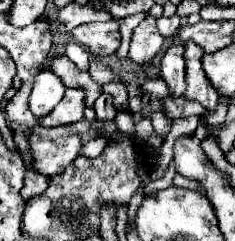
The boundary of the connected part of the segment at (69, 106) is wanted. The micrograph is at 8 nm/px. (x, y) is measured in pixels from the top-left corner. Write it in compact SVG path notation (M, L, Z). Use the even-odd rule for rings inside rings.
M68 88L60 104L44 118L40 118L40 126L64 126L64 124L74 124L84 118L84 92Z

